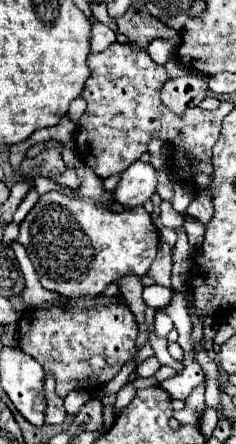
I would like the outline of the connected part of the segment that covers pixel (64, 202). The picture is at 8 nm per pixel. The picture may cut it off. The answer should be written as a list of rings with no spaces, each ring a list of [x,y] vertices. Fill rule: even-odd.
[[[79,163],[75,173],[79,177],[79,189],[71,189],[73,195],[59,191],[43,193],[29,215],[19,223],[17,237],[35,265],[39,283],[65,297],[97,295],[105,285],[125,275],[143,277],[159,247],[159,231],[143,205],[125,207],[123,211],[107,209],[115,199],[113,191],[103,189],[103,179],[99,179],[87,163]]]

